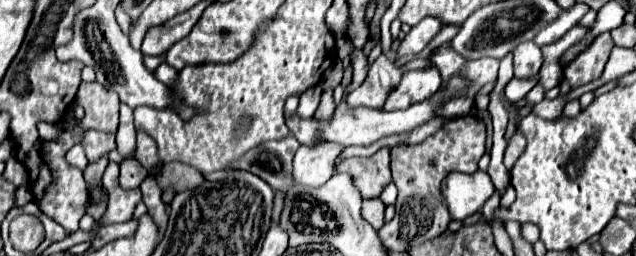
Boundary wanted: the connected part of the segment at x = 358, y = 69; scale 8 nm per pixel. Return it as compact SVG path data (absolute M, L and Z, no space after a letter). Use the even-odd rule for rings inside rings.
M353 48L351 50L351 66L353 66L353 84L351 88L357 88L367 78L367 56L363 50Z

